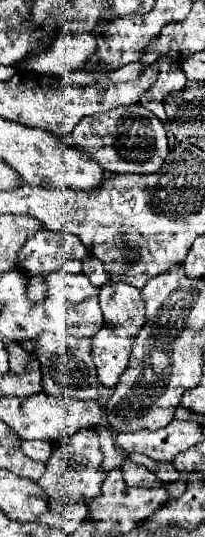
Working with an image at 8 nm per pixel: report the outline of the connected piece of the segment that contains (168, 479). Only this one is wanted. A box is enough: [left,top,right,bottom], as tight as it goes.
[128,453,182,483]

